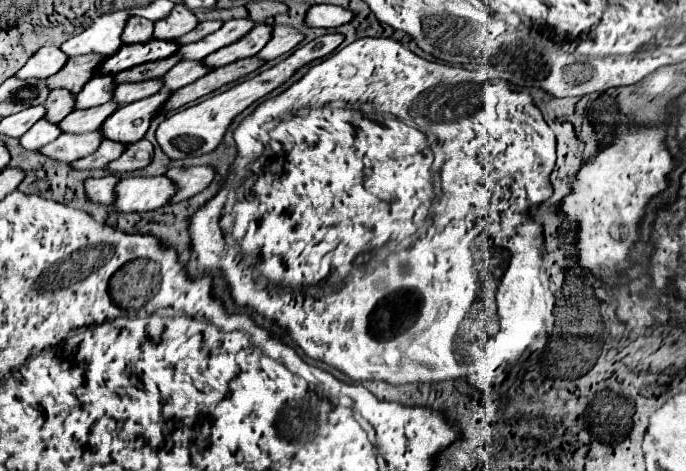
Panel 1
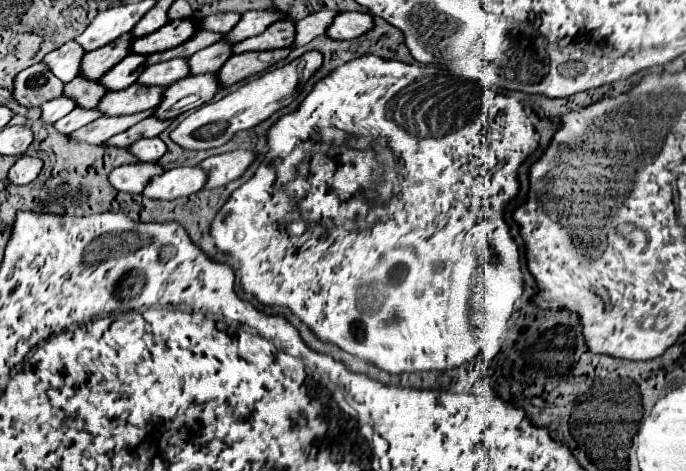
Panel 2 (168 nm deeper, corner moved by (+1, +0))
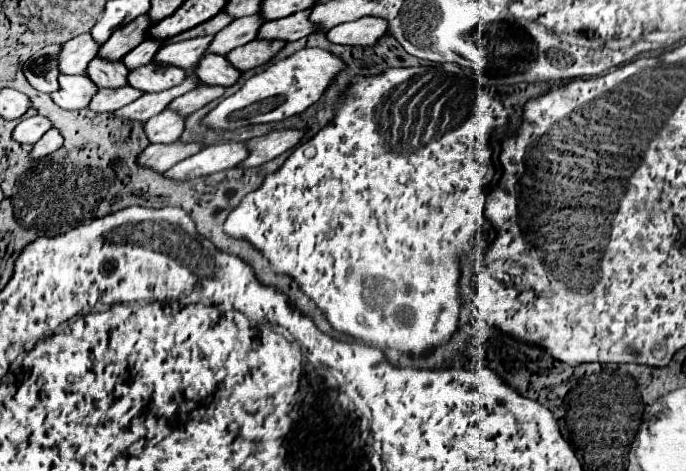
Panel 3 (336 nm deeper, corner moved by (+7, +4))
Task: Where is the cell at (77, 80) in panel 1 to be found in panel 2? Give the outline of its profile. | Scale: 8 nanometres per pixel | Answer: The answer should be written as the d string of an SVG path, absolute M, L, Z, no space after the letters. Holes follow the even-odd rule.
M121 36L115 44L107 44L107 48L99 48L93 52L85 52L81 58L81 76L87 80L99 80L109 68L119 64L131 52L133 36Z

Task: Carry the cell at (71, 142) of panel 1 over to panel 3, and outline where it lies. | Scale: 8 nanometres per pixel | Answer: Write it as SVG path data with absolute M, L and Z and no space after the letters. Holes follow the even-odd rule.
M189 72L187 78L179 86L173 86L173 88L163 90L163 92L143 94L141 98L137 98L135 102L127 104L125 108L117 110L115 114L121 116L121 118L127 118L127 120L147 122L151 116L157 116L159 112L163 112L171 100L175 100L177 96L181 96L181 94L185 94L185 92L197 88L197 86L199 86L199 78L193 72Z

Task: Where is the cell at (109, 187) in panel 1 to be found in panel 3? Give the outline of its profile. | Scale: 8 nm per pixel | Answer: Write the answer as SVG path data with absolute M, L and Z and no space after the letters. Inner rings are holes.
M173 142L173 144L151 144L141 152L139 164L147 168L155 168L159 172L165 172L173 168L179 160L193 156L195 152L203 150L201 142Z

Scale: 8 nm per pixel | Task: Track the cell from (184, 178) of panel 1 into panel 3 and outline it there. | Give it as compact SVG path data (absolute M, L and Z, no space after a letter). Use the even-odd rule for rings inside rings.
M287 128L287 130L273 130L265 136L253 138L249 140L249 158L245 162L241 162L239 166L243 168L251 168L251 166L261 166L273 158L277 158L279 154L295 148L299 144L299 140L305 136L305 130L297 130L297 128Z

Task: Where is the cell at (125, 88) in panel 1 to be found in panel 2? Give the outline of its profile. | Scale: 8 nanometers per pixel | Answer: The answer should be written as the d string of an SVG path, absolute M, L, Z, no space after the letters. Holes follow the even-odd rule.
M167 60L161 64L153 64L151 68L145 68L145 72L137 78L137 84L141 86L171 86L173 82L185 78L189 74L187 60Z

